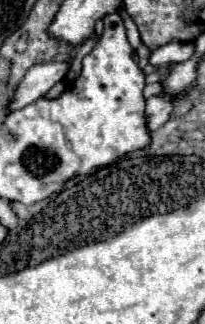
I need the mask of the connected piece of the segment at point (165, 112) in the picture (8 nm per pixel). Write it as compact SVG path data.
M157 94L147 100L147 126L151 132L161 128L171 118L173 104L175 98L171 94Z

